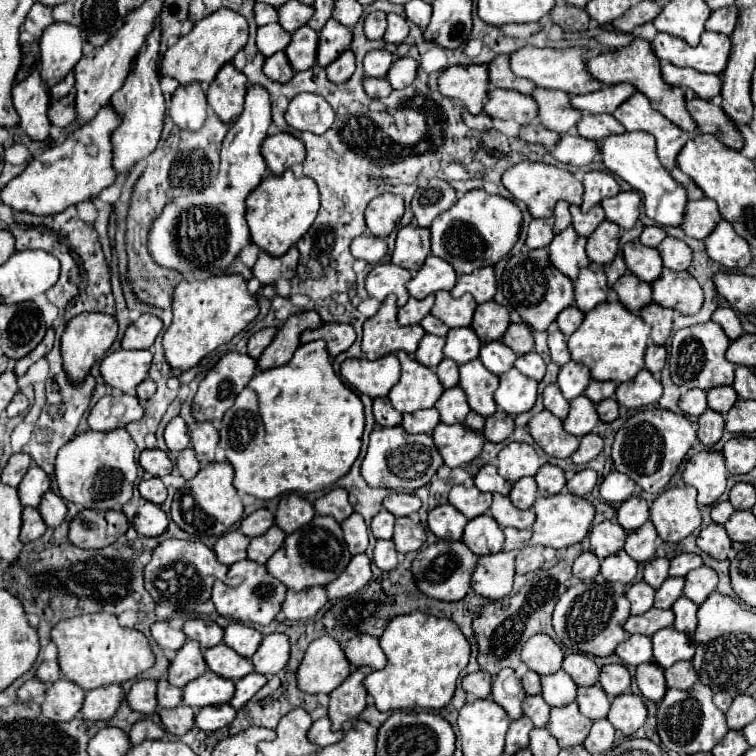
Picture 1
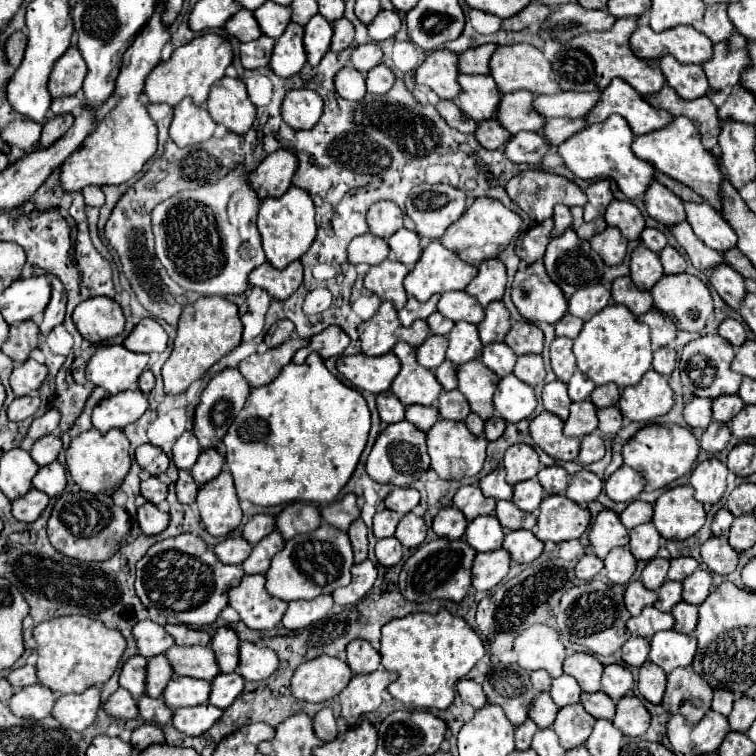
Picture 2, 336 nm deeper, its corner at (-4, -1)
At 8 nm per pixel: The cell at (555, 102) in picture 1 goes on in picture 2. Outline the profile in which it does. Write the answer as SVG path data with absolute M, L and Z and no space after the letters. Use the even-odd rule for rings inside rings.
M526 90L502 94L498 110L496 110L496 120L500 122L500 126L508 130L510 134L518 134L522 130L540 132L544 118L538 116L538 112L534 112L532 100L534 96Z

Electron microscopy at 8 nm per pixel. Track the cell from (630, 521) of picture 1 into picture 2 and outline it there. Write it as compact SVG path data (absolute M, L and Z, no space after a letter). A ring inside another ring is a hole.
M640 500L630 502L626 506L626 510L620 514L620 520L628 530L634 528L634 526L640 526L644 522L650 522L652 520L652 504L640 502Z

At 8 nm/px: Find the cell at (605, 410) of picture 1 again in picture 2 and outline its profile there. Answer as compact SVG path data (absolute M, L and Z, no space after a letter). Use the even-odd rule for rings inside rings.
M610 406L610 408L600 408L598 410L598 428L602 430L602 434L606 436L616 436L624 424L624 416L620 414L620 410L616 406Z

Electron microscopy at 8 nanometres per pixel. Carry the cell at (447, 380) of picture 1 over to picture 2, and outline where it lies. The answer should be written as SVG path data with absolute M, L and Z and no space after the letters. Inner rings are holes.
M444 360L438 368L436 368L436 378L440 382L440 386L444 390L454 390L458 386L458 380L456 380L456 366L450 362L450 360Z

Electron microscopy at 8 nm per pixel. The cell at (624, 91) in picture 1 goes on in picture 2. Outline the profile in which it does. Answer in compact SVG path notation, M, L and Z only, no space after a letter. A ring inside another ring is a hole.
M558 92L552 96L536 96L534 110L544 118L582 118L596 104L598 96L600 92Z

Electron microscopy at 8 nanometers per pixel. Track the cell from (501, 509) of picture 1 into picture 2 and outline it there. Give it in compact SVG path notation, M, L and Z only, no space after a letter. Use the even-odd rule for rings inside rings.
M498 500L496 518L500 520L500 524L506 530L518 530L518 528L532 530L536 526L536 516L534 514L528 514L528 512L516 508L514 502L506 502L506 500Z

